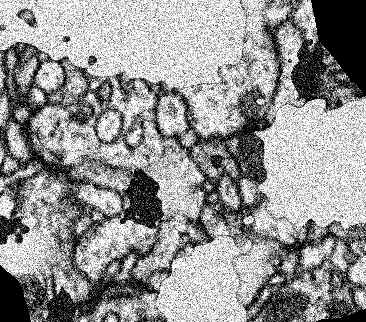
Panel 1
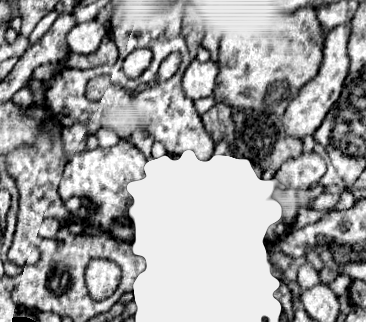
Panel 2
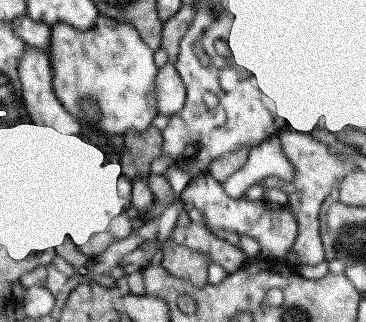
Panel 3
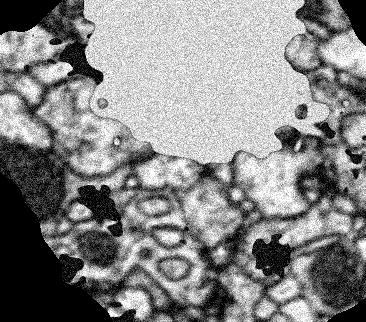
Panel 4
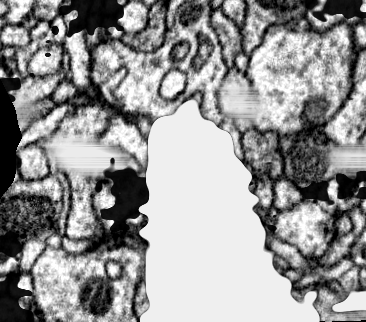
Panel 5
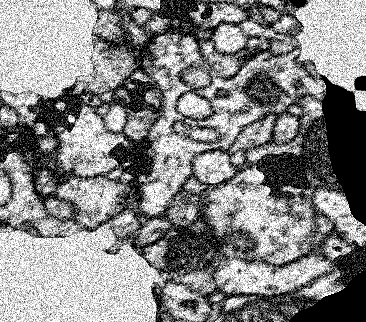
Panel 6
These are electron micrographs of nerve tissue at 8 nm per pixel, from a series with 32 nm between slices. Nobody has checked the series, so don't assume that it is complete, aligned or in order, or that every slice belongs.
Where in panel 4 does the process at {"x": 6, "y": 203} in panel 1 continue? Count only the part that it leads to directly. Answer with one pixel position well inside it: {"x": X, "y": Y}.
{"x": 266, "y": 307}

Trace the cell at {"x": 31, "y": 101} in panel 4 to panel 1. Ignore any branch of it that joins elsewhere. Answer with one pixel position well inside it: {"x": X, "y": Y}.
{"x": 278, "y": 12}

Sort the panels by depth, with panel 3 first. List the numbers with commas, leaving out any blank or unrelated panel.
3, 5, 1, 6, 2, 4

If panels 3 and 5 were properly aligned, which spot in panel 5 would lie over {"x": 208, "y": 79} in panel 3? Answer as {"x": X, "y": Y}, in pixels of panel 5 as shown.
{"x": 194, "y": 83}

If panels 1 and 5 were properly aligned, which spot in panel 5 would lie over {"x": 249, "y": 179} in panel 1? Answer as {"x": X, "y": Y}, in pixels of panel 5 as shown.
{"x": 288, "y": 180}

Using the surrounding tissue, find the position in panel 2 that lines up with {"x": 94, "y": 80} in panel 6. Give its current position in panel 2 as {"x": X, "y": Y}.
{"x": 49, "y": 173}

